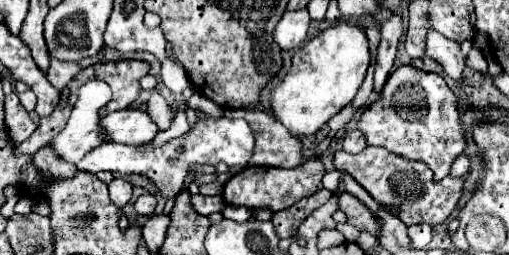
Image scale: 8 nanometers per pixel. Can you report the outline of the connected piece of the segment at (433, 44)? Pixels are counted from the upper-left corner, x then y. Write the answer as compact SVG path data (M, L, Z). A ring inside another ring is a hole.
M429 31L427 55L431 59L435 59L453 81L461 81L463 79L465 57L461 55L461 47L457 43L445 39L437 31Z

